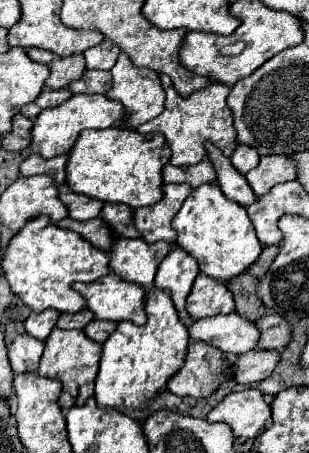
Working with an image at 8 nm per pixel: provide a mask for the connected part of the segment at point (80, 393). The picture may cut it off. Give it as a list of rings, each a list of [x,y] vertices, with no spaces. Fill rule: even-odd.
[[[61,328],[51,330],[49,338],[45,340],[45,352],[39,362],[39,376],[55,378],[63,384],[63,392],[59,396],[59,406],[63,410],[69,410],[71,406],[81,406],[87,402],[87,398],[93,396],[99,358],[101,358],[101,344],[87,338],[83,330],[61,330]]]

